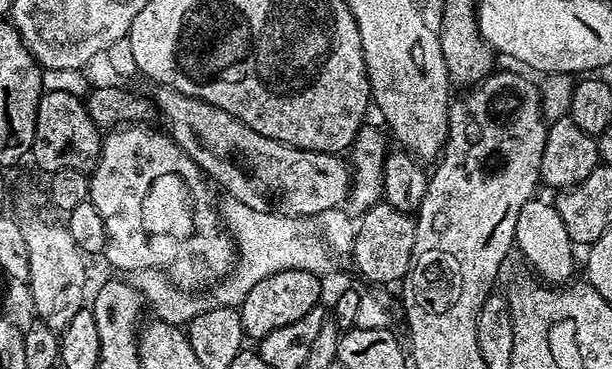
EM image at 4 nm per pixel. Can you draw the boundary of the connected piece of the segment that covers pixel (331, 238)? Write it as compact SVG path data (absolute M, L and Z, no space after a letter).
M223 196L220 216L226 232L234 239L236 260L234 268L205 295L179 289L160 269L141 269L129 274L128 282L143 296L149 308L154 308L153 316L157 320L182 327L209 309L241 307L248 291L252 291L260 279L268 279L268 275L276 275L276 271L292 269L325 275L333 267L334 257L345 253L347 256L354 247L356 225L353 220L350 222L351 214L342 207L313 213L311 217L292 217L281 211L256 211L256 207L240 203L240 199Z

